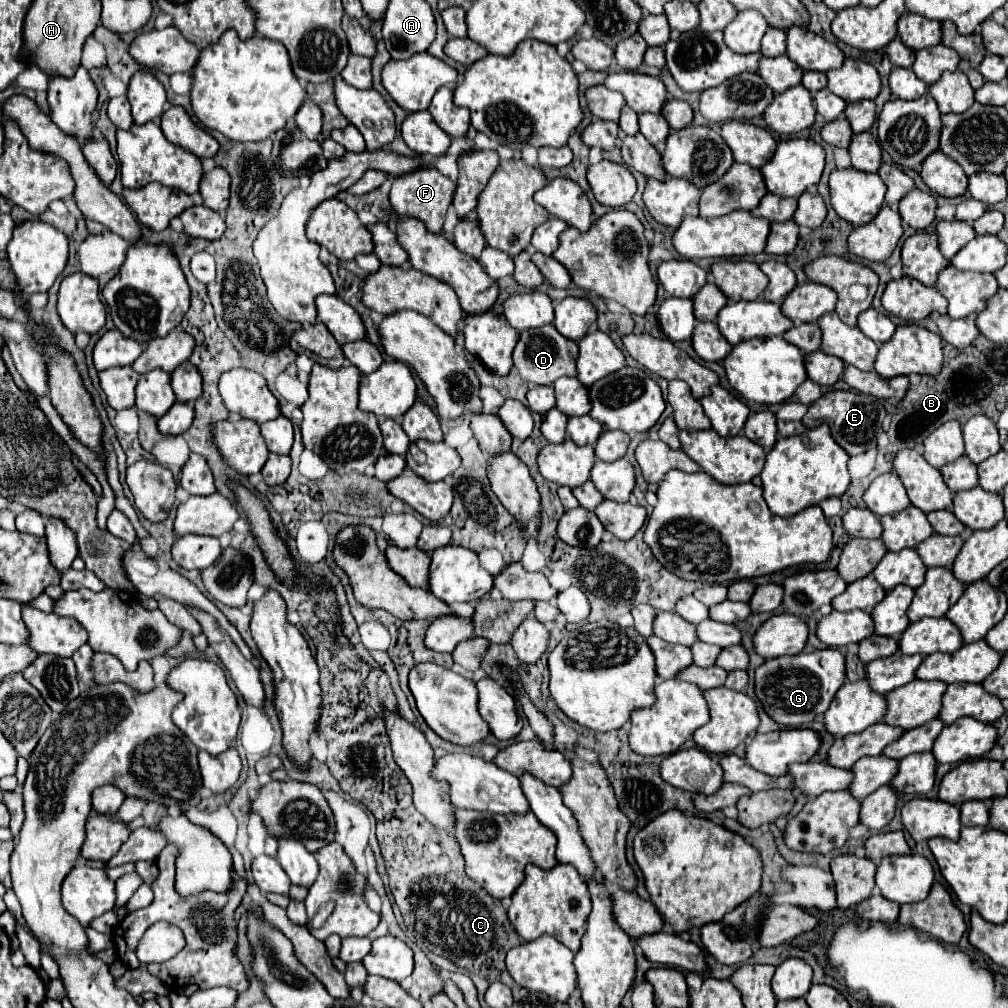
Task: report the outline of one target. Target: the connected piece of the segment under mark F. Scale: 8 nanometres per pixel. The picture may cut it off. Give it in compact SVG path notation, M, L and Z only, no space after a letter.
M419 168L415 172L395 178L391 194L389 194L389 202L391 202L391 208L395 214L417 218L425 224L425 228L429 232L439 234L447 208L453 200L453 192L455 192L455 182L451 182L447 176L443 176L437 168Z

